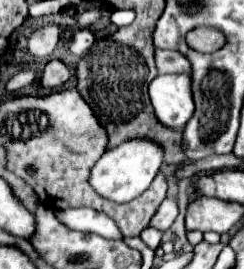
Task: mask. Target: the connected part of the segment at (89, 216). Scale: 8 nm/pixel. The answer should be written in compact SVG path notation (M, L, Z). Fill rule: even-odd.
M54 209L56 217L70 229L80 231L94 231L108 239L122 239L122 233L118 231L118 225L106 217L104 213L98 213L94 209Z

